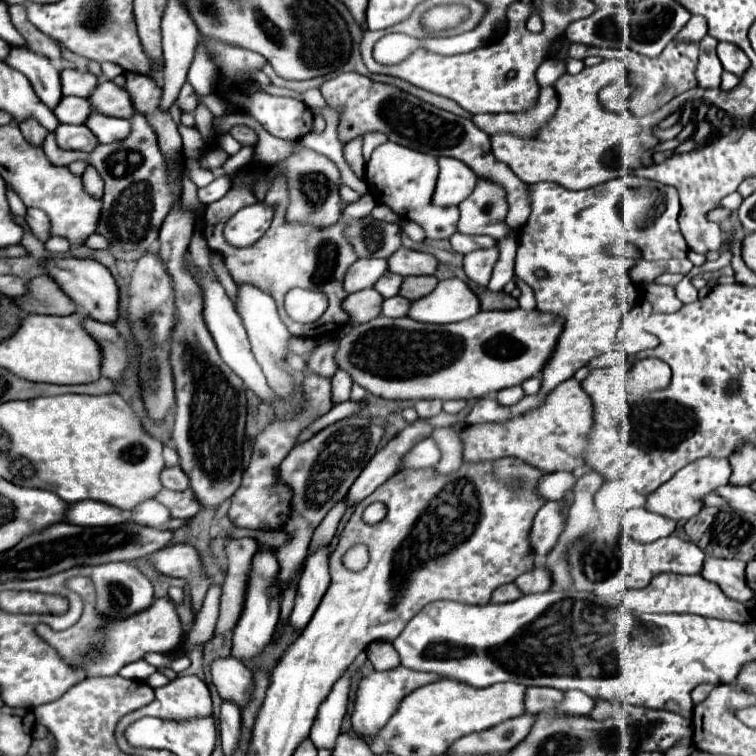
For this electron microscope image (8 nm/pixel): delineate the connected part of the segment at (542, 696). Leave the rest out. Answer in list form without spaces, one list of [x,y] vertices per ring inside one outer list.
[[[528,687],[524,695],[524,707],[526,713],[542,713],[548,709],[554,709],[558,701],[562,701],[562,691],[558,689],[548,689],[548,687]]]

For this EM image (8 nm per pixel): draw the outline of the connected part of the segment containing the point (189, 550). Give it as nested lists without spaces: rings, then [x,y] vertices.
[[[172,545],[156,551],[152,555],[152,563],[160,573],[170,577],[182,577],[188,581],[191,610],[196,615],[210,587],[210,579],[204,571],[200,553],[192,545]]]

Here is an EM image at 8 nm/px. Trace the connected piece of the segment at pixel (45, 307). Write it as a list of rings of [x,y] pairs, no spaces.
[[[40,275],[38,279],[28,281],[30,293],[26,293],[24,299],[16,299],[16,303],[22,303],[24,311],[40,313],[40,315],[72,315],[76,313],[76,303],[58,287],[58,283],[48,277]]]

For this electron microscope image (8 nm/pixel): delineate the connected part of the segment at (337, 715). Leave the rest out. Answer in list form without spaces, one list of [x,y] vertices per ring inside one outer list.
[[[363,651],[356,657],[356,661],[348,667],[348,671],[344,673],[344,677],[334,685],[332,693],[326,697],[326,701],[320,705],[318,709],[318,717],[312,725],[310,731],[310,741],[316,749],[328,749],[334,751],[336,747],[336,739],[342,733],[340,725],[342,725],[342,717],[346,713],[346,705],[348,705],[348,687],[350,687],[350,677],[352,673],[366,661],[366,652]]]

